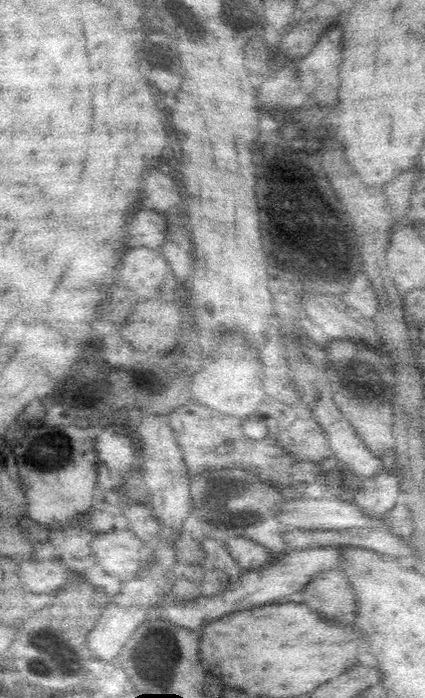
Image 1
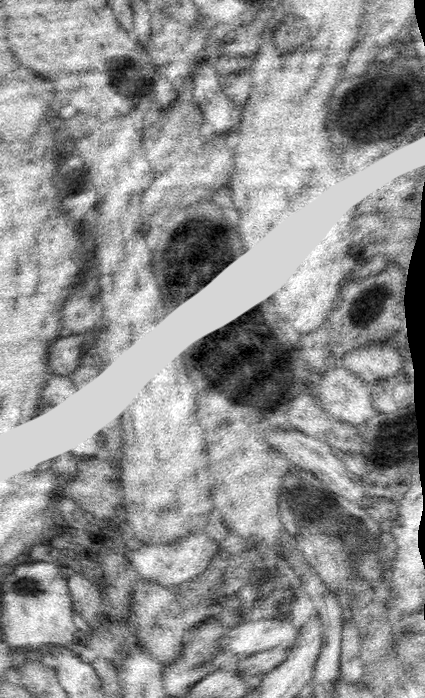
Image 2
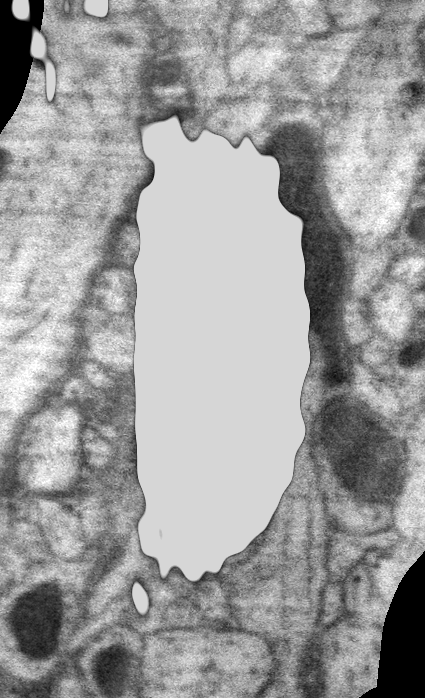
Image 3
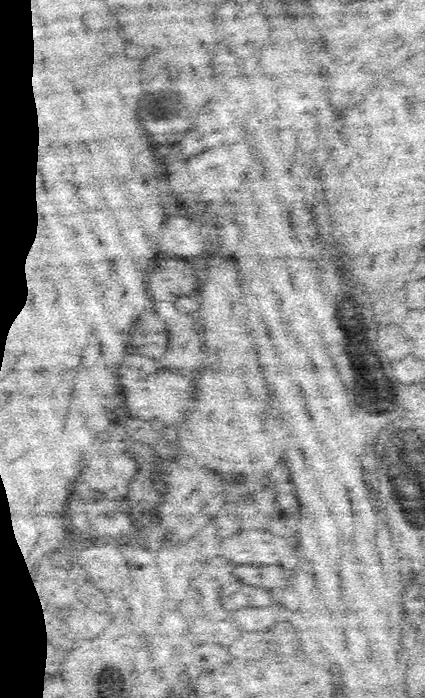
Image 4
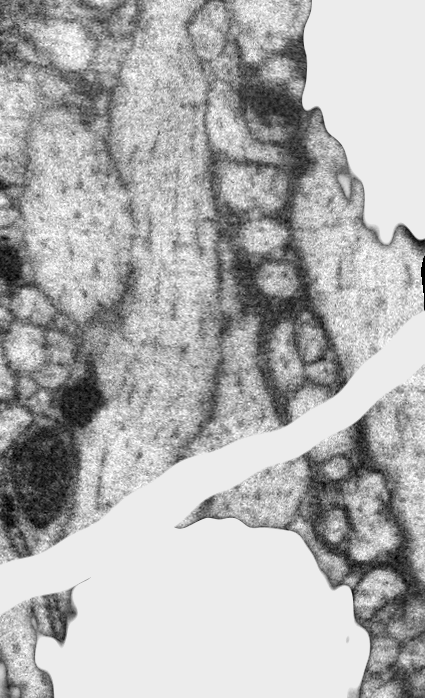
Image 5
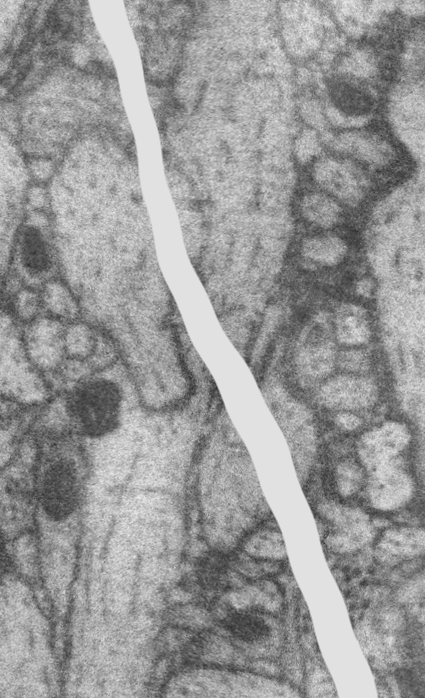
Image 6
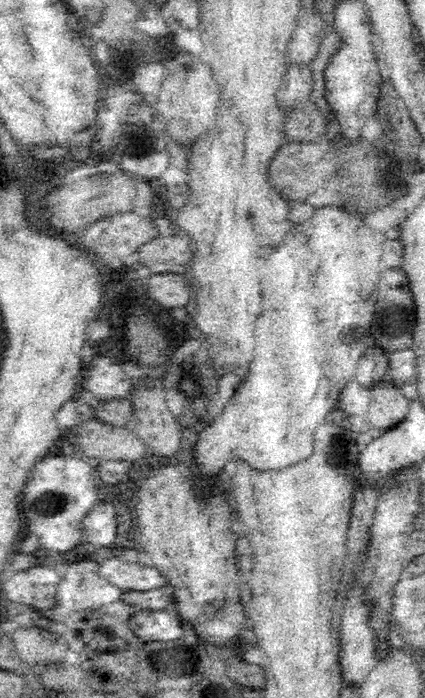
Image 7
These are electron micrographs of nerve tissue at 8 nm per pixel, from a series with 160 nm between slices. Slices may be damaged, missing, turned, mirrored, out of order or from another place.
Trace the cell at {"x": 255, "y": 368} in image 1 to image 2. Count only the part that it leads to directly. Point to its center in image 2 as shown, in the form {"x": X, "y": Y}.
{"x": 169, "y": 566}

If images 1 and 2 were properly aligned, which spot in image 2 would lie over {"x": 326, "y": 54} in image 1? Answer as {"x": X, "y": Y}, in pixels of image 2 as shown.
{"x": 223, "y": 135}

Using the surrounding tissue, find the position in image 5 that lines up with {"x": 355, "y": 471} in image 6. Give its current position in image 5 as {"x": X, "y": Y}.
{"x": 340, "y": 526}

